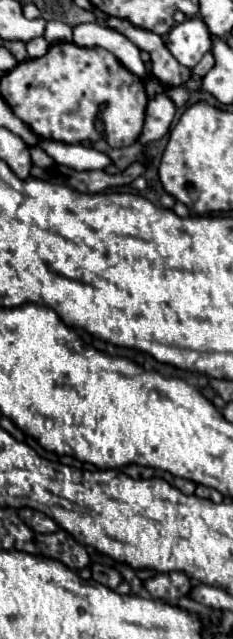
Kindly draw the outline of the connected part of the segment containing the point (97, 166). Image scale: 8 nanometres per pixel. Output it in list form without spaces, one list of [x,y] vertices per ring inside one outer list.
[[[39,140],[39,146],[57,162],[63,166],[69,166],[73,170],[103,170],[113,160],[99,150],[85,148],[81,144],[65,144],[55,140]]]

